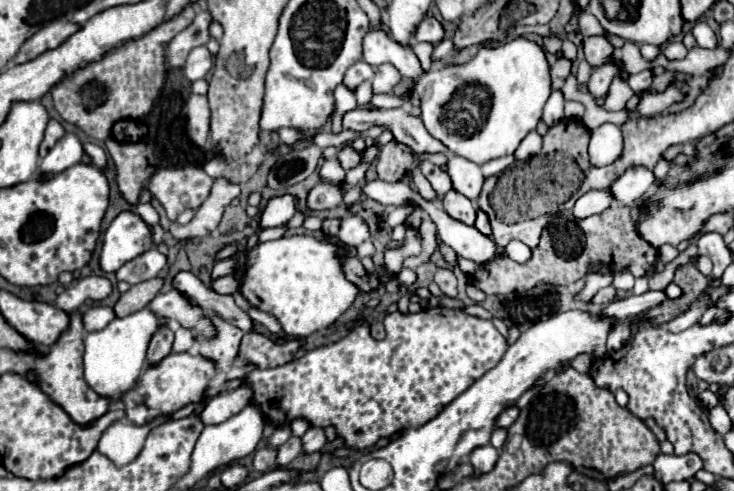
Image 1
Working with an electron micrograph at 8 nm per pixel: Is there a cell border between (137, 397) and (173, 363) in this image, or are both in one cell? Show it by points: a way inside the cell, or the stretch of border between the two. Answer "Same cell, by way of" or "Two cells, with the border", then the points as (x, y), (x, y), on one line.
Same cell, by way of (147, 381)

